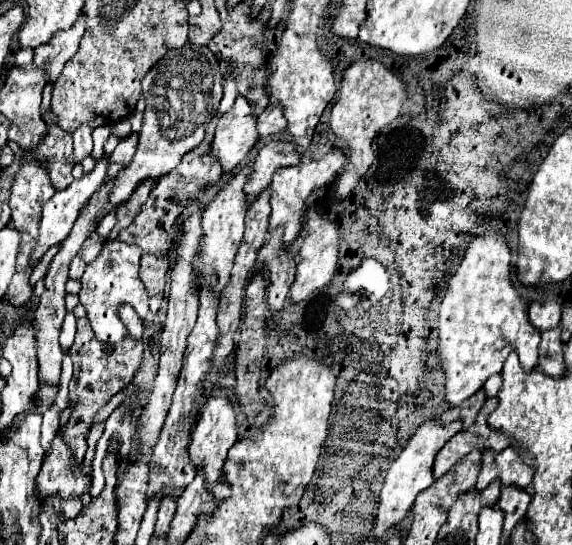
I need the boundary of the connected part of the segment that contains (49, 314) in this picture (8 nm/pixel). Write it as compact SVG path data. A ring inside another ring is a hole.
M105 183L89 201L89 205L83 209L83 213L79 215L79 219L75 221L75 227L71 229L71 235L63 241L61 249L57 251L57 255L53 257L51 265L49 265L49 271L45 275L45 293L41 295L39 299L39 305L35 309L35 317L33 317L33 323L35 323L35 349L37 349L37 375L39 375L39 383L45 383L45 385L59 385L59 375L61 375L61 347L59 347L59 329L61 329L61 323L65 319L65 283L67 283L67 271L69 271L69 263L71 259L77 255L77 251L81 249L83 241L95 231L97 223L93 221L97 215L101 215L105 203L107 203L107 191L111 191L111 183Z

